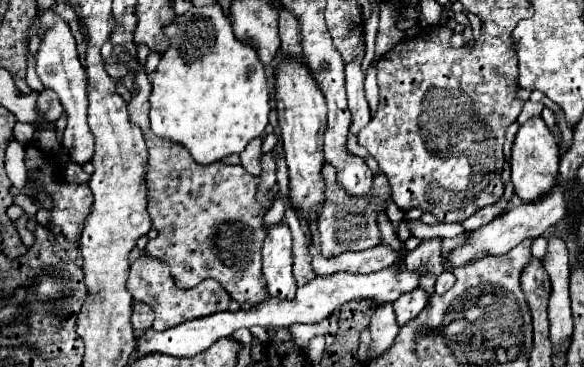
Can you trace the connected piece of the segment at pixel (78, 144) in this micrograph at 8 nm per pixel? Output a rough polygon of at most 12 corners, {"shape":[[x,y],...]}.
{"shape":[[63,19],[43,37],[35,67],[67,111],[63,147],[93,157],[85,69]]}

